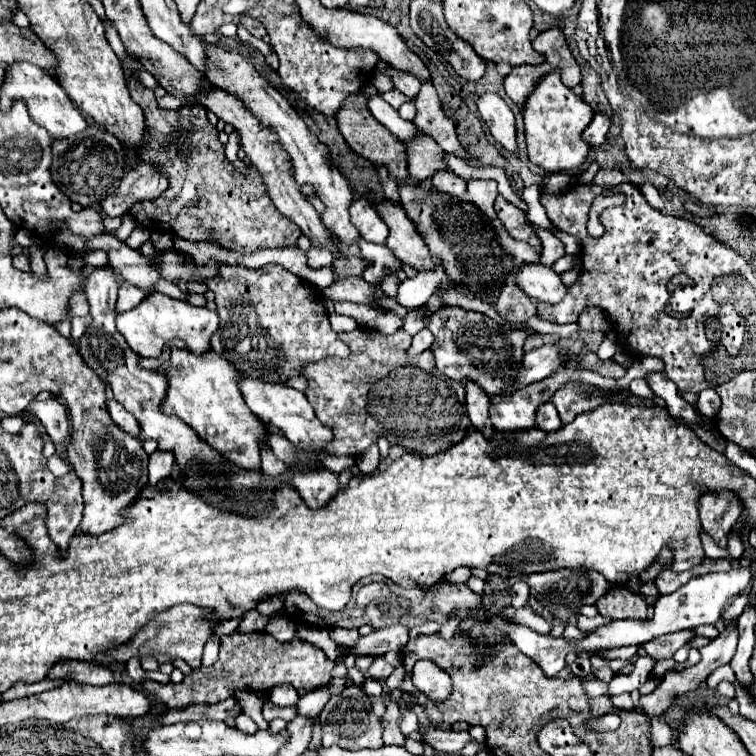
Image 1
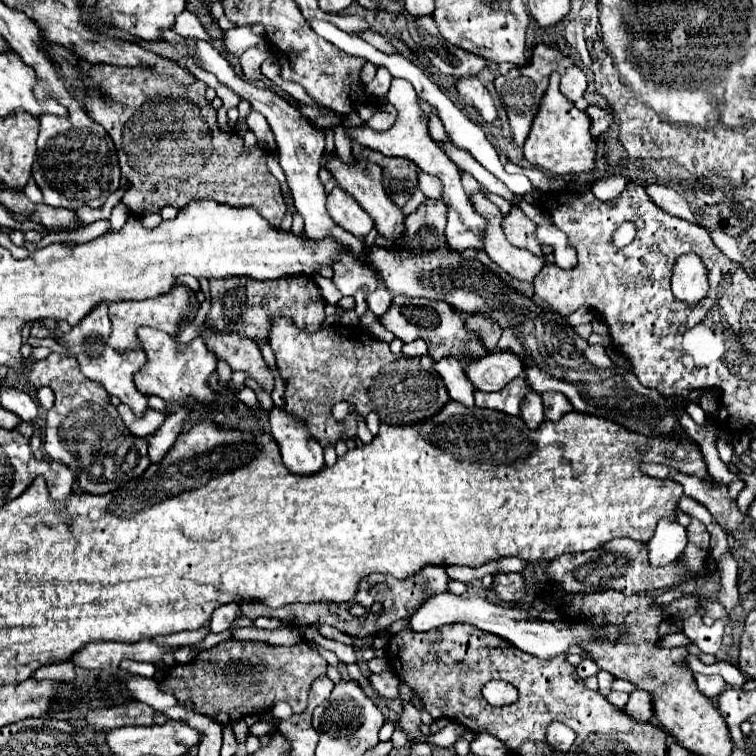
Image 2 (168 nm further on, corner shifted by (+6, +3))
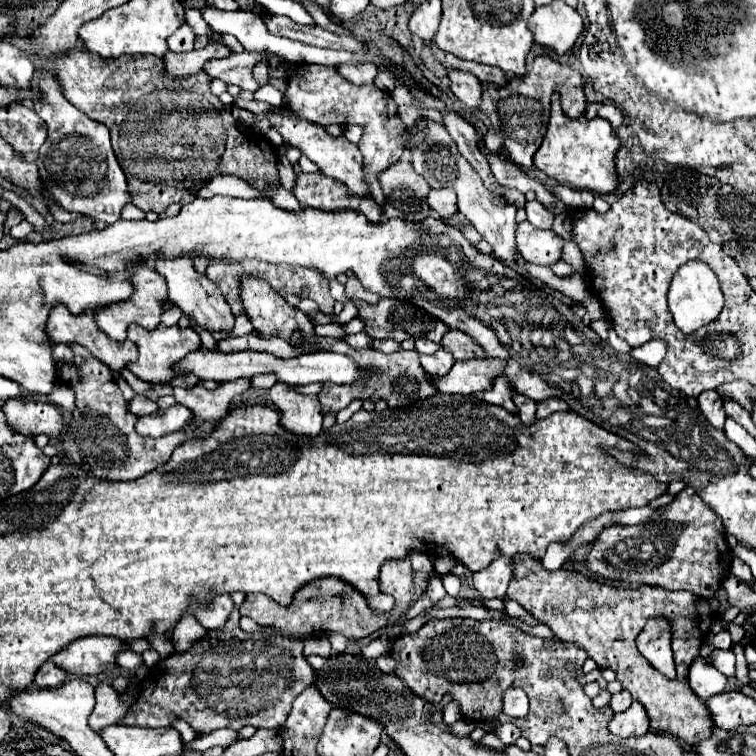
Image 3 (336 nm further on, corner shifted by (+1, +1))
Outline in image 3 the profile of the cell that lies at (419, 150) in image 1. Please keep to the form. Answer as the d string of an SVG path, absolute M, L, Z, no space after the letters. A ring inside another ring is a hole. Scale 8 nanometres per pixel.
M431 189L427 197L431 209L437 211L441 219L451 219L457 213L457 197L451 189Z

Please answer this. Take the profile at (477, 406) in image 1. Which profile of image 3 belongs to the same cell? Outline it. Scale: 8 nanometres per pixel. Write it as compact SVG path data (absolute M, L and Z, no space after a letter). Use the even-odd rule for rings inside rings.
M439 349L439 351L433 353L433 355L421 355L421 353L419 353L419 361L421 361L421 367L423 367L429 375L445 375L445 373L449 373L449 369L451 369L451 365L453 365L455 359L453 359L451 353Z

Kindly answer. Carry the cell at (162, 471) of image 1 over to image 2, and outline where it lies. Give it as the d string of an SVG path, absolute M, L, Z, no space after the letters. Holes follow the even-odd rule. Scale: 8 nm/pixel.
M186 409L170 415L162 423L162 427L156 431L156 435L148 441L148 455L150 455L150 461L152 463L164 459L164 455L168 453L168 449L176 443L178 435L180 435L180 429L182 429L182 425L184 425L186 419L188 419Z

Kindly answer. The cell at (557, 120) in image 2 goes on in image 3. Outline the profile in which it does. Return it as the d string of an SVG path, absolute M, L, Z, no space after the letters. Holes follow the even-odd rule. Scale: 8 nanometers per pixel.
M559 95L551 97L551 119L547 125L545 139L535 153L535 167L547 177L567 183L575 189L593 191L599 195L609 195L617 191L617 171L615 171L615 153L621 143L611 123L605 119L591 119L591 125L585 117L569 119L559 105Z

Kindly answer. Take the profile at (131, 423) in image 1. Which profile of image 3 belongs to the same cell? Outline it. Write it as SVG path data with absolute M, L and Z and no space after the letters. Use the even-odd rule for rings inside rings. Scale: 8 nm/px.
M173 405L169 409L159 409L157 413L143 415L137 421L137 433L145 437L161 437L173 431L179 431L189 425L193 411L183 405Z

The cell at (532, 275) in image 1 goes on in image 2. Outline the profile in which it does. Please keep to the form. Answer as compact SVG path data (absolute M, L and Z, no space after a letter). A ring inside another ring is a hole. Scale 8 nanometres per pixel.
M474 193L472 203L474 203L474 209L480 215L484 215L488 221L488 227L484 231L484 251L488 253L488 257L500 269L504 269L510 277L524 281L524 283L532 283L536 275L542 271L542 267L546 265L544 257L536 257L530 251L508 243L500 227L502 215L496 209L496 205L492 205L484 195Z

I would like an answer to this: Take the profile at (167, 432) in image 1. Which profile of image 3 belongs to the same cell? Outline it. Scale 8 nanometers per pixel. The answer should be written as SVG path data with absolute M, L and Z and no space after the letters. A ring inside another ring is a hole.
M55 305L49 313L49 319L47 319L47 335L51 337L53 343L79 343L83 345L89 353L93 353L101 363L105 363L111 371L117 371L121 373L121 369L129 363L129 361L135 361L138 357L137 347L131 343L131 341L123 341L123 343L117 343L109 337L105 337L105 333L97 327L95 319L91 313L81 313L81 315L71 315L69 309L65 309L65 305Z

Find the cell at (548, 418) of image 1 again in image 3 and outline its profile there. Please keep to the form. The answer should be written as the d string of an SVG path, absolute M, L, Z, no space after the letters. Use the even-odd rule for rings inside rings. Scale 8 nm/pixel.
M515 393L513 395L513 403L517 405L517 409L519 409L519 419L523 421L523 425L533 425L535 423L535 411L537 411L537 403L535 401L531 401L529 397L525 397L525 395L519 395L519 393Z

